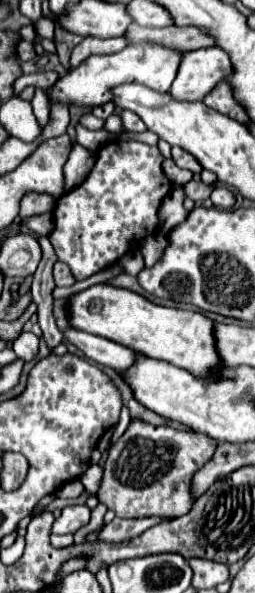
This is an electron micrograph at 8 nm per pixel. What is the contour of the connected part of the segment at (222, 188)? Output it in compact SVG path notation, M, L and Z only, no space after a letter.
M218 185L218 187L212 191L210 199L212 199L212 203L214 203L216 207L220 207L220 209L230 209L230 207L236 203L234 193L232 193L226 185Z

